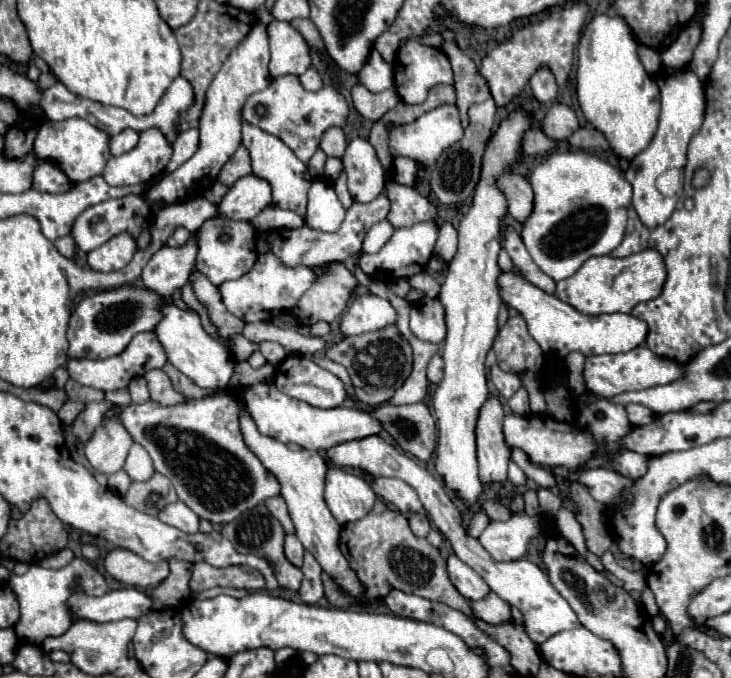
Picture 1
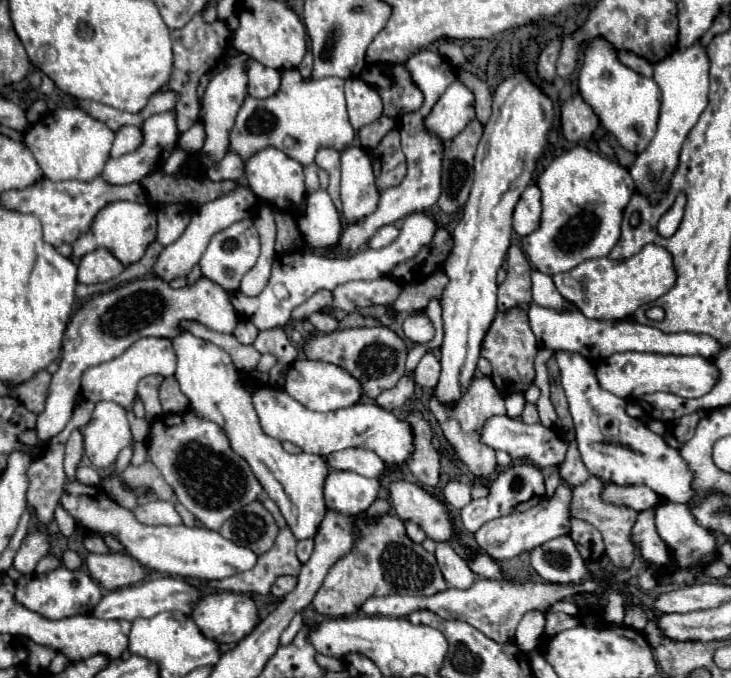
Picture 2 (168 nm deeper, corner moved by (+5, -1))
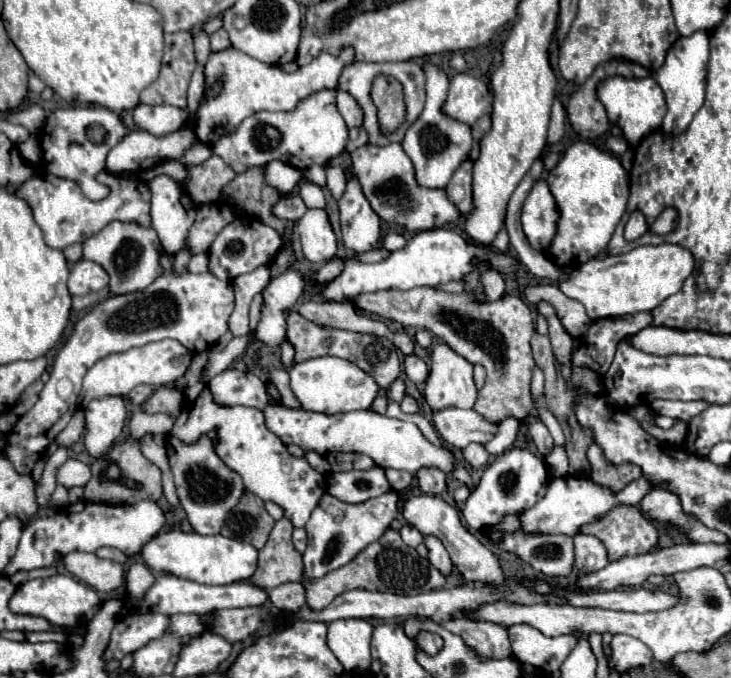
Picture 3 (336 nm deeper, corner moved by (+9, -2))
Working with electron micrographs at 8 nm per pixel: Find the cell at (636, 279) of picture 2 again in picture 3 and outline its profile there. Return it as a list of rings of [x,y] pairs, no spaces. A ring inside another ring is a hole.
[[[535,161],[533,167],[529,169],[529,173],[525,175],[525,179],[519,183],[519,187],[515,189],[515,193],[509,199],[507,205],[507,219],[505,219],[505,229],[509,233],[511,245],[515,249],[515,253],[519,255],[521,263],[527,267],[529,273],[537,275],[539,279],[551,281],[555,283],[567,297],[583,303],[587,315],[591,321],[597,319],[605,319],[605,317],[619,317],[619,315],[629,315],[629,313],[639,313],[639,311],[651,311],[655,309],[661,301],[665,301],[669,295],[677,293],[685,279],[691,275],[695,261],[691,257],[691,253],[679,245],[671,245],[671,243],[661,243],[661,245],[643,245],[643,247],[635,247],[633,251],[625,253],[625,255],[617,255],[617,257],[605,257],[605,259],[591,259],[583,265],[579,265],[577,269],[573,269],[571,273],[561,271],[553,261],[549,261],[541,251],[533,249],[521,229],[521,205],[525,201],[525,197],[529,195],[533,181],[541,175],[543,171],[543,161]]]

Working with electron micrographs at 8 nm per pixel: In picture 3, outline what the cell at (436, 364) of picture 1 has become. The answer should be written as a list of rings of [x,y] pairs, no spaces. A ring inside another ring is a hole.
[[[407,355],[405,357],[405,373],[407,373],[407,377],[413,381],[413,383],[425,383],[427,381],[427,373],[429,373],[429,369],[427,369],[427,365],[425,365],[425,361],[423,359],[419,359],[419,357],[415,357],[415,355]]]

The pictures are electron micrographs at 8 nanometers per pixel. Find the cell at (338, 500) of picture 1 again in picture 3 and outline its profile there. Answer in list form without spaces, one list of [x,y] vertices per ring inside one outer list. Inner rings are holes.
[[[381,467],[369,471],[345,471],[331,473],[327,477],[327,493],[343,503],[363,503],[391,491],[391,485]]]

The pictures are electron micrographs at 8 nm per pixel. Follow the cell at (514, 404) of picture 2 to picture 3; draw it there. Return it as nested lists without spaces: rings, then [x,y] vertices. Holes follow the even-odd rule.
[[[505,417],[505,421],[499,425],[499,431],[497,431],[495,439],[489,441],[489,443],[485,445],[485,449],[487,449],[491,455],[503,455],[503,453],[513,445],[519,427],[519,421],[517,421],[515,417]]]

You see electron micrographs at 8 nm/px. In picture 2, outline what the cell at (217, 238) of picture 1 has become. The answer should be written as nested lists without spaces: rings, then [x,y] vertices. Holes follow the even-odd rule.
[[[245,218],[241,222],[235,222],[233,226],[217,232],[211,242],[209,242],[209,248],[205,250],[205,254],[201,256],[201,270],[203,270],[203,276],[207,276],[209,280],[215,280],[219,286],[227,288],[227,290],[235,290],[239,288],[239,280],[243,278],[245,272],[249,272],[257,258],[259,258],[259,232],[253,224],[251,218]]]

